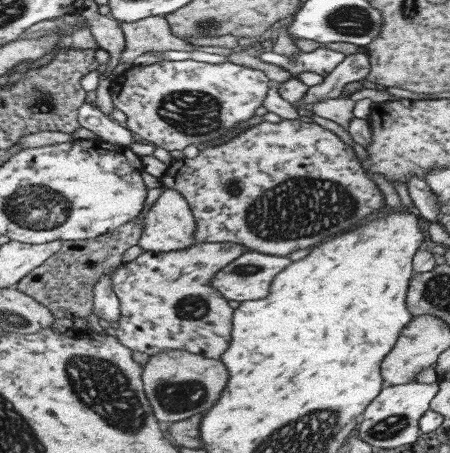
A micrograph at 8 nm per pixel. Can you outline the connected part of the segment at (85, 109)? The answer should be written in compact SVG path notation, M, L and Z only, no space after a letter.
M82 103L78 107L76 122L80 128L90 130L104 142L126 147L133 143L130 131L104 115L94 103Z

